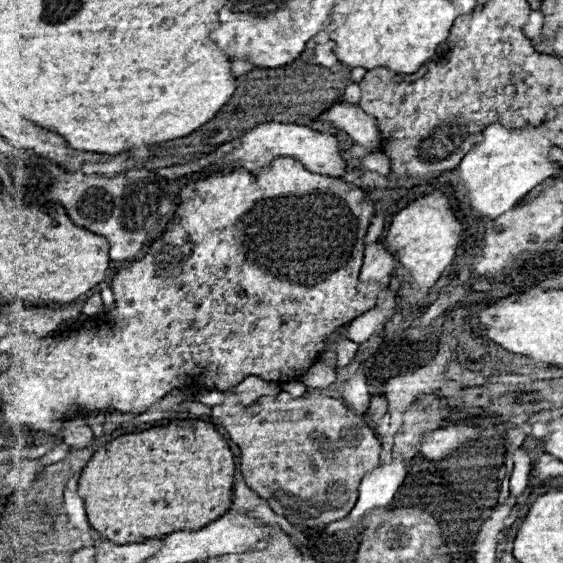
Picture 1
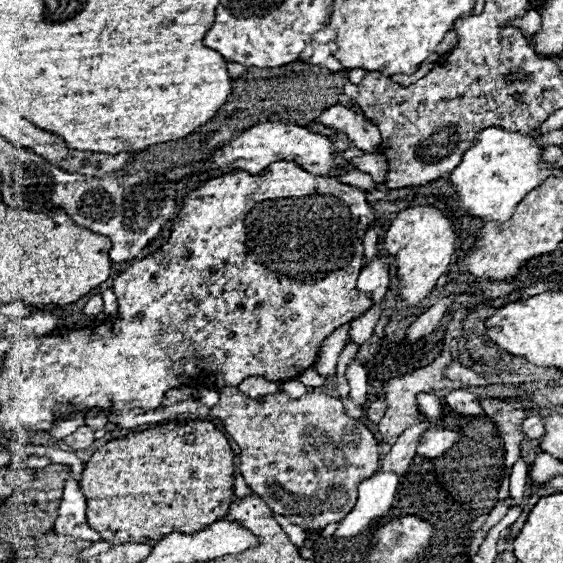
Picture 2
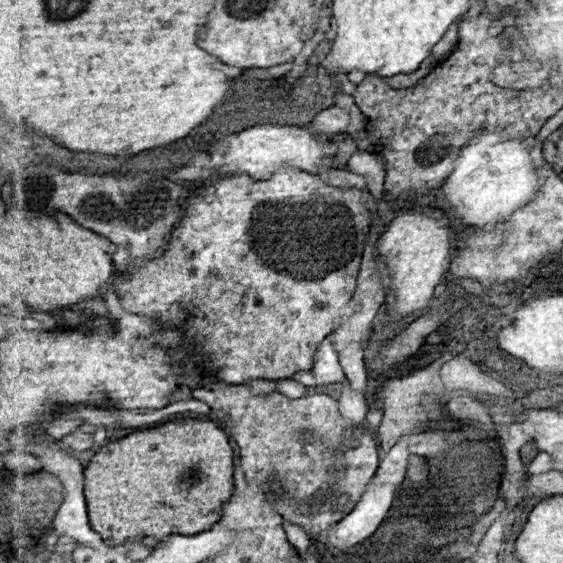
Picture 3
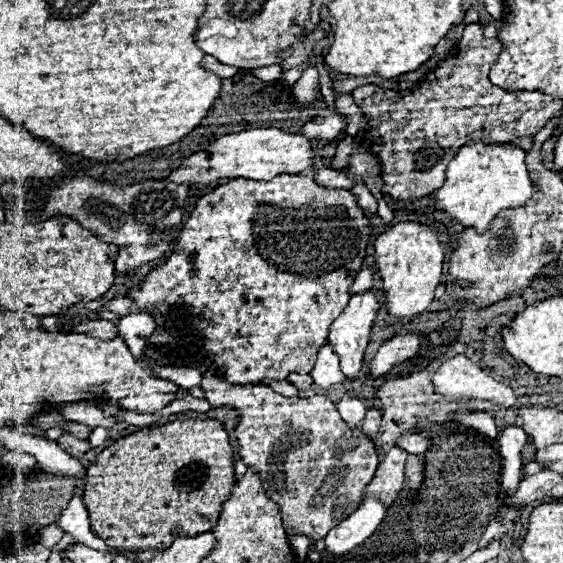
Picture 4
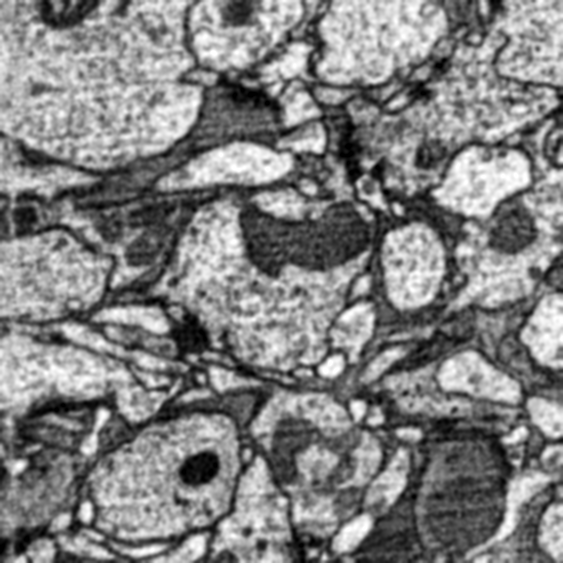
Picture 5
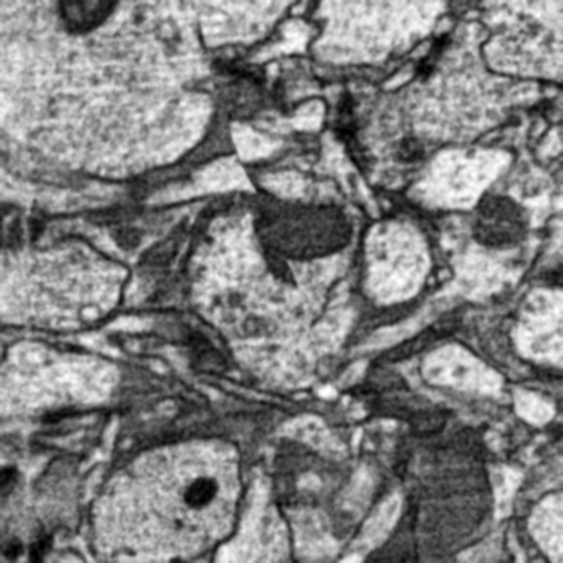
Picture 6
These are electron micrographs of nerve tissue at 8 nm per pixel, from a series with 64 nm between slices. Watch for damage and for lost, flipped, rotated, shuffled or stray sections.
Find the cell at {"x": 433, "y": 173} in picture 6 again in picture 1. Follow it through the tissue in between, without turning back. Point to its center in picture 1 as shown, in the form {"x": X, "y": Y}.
{"x": 498, "y": 174}

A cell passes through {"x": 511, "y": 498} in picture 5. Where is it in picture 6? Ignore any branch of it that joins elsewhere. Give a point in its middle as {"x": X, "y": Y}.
{"x": 507, "y": 479}

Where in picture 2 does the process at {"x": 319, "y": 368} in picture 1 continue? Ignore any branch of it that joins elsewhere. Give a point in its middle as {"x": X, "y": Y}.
{"x": 310, "y": 378}

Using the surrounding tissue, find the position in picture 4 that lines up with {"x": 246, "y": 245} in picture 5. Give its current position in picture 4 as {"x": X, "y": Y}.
{"x": 254, "y": 237}

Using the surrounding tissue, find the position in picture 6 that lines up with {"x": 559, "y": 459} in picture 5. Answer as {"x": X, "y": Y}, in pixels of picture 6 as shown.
{"x": 544, "y": 452}

